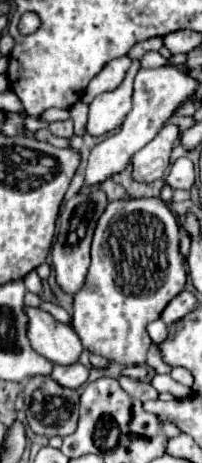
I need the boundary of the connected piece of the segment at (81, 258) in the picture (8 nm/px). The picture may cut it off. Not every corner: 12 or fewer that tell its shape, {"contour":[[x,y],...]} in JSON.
{"contour":[[98,187],[60,213],[52,263],[62,291],[76,293],[108,205]]}

